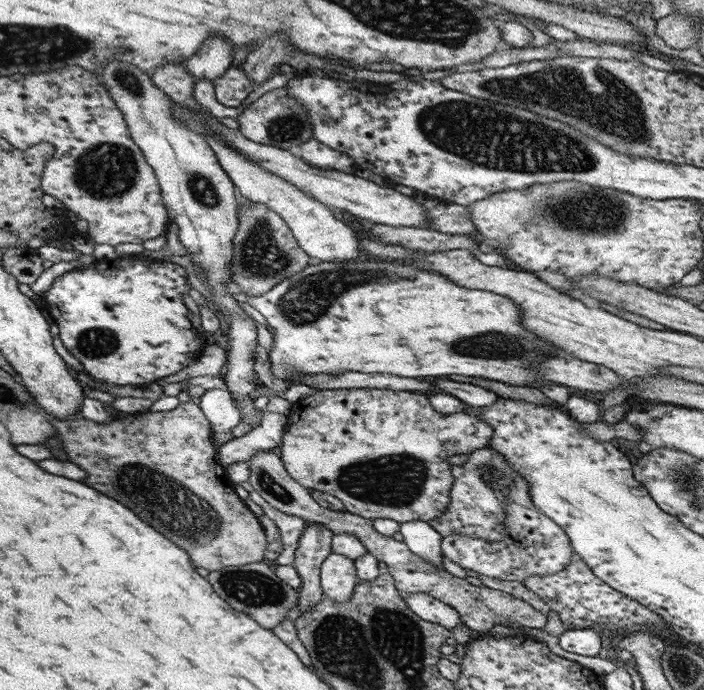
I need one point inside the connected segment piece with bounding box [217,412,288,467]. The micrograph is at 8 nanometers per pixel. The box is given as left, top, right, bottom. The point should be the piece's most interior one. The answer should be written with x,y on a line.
268,435

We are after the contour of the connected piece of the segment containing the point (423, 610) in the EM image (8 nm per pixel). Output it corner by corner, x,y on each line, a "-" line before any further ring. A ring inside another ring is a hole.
424,592
402,593
402,595
408,608
422,620
435,622
450,631
455,630
460,625
466,625
462,622
458,611

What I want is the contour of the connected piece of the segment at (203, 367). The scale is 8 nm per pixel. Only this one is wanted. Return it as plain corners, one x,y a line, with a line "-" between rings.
222,342
212,343
203,348
203,354
198,361
190,363
176,374
170,374
159,380
160,386
177,383
196,376
220,375
220,369
227,363
227,356

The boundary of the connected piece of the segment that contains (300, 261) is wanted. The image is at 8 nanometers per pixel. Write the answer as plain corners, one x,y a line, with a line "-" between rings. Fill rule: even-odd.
262,203
242,205
237,211
238,230
232,239
232,259
229,271
234,291
241,291
246,297
263,296
276,284
287,280
308,266
315,266
308,254
299,247
290,227
282,217

